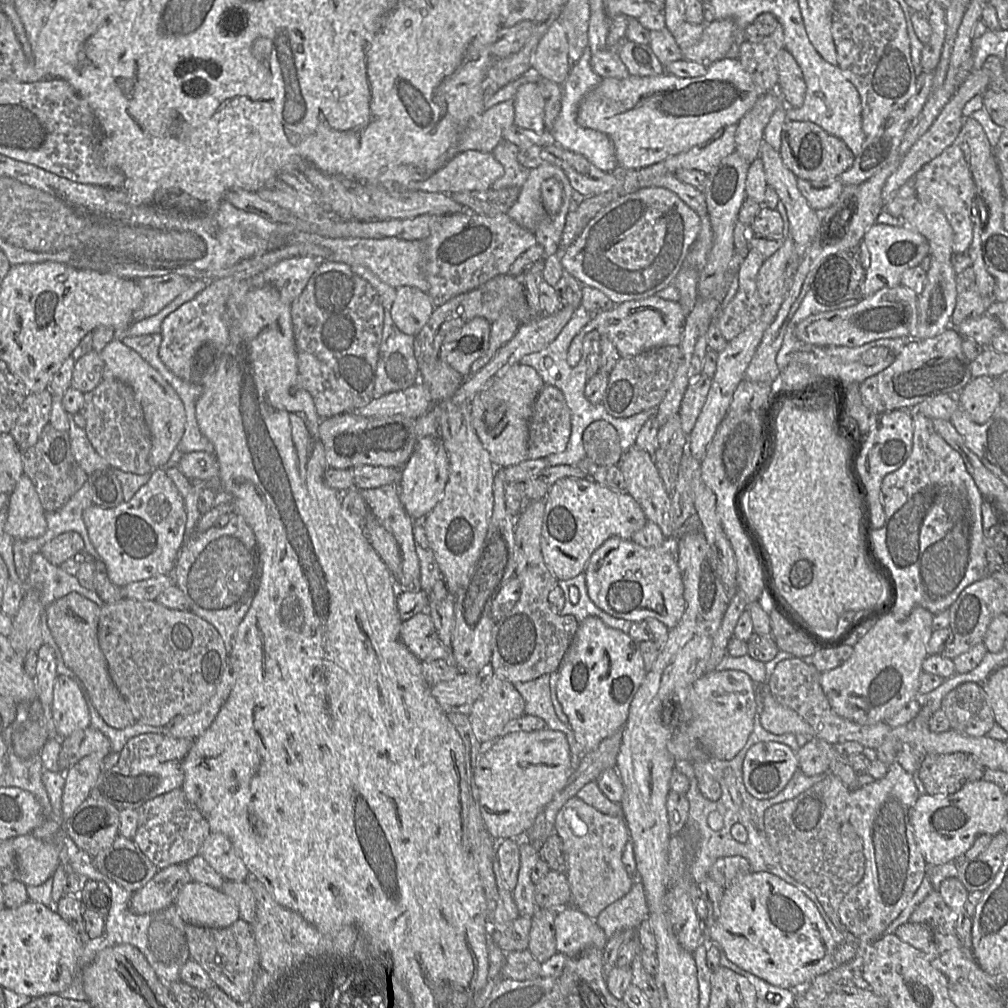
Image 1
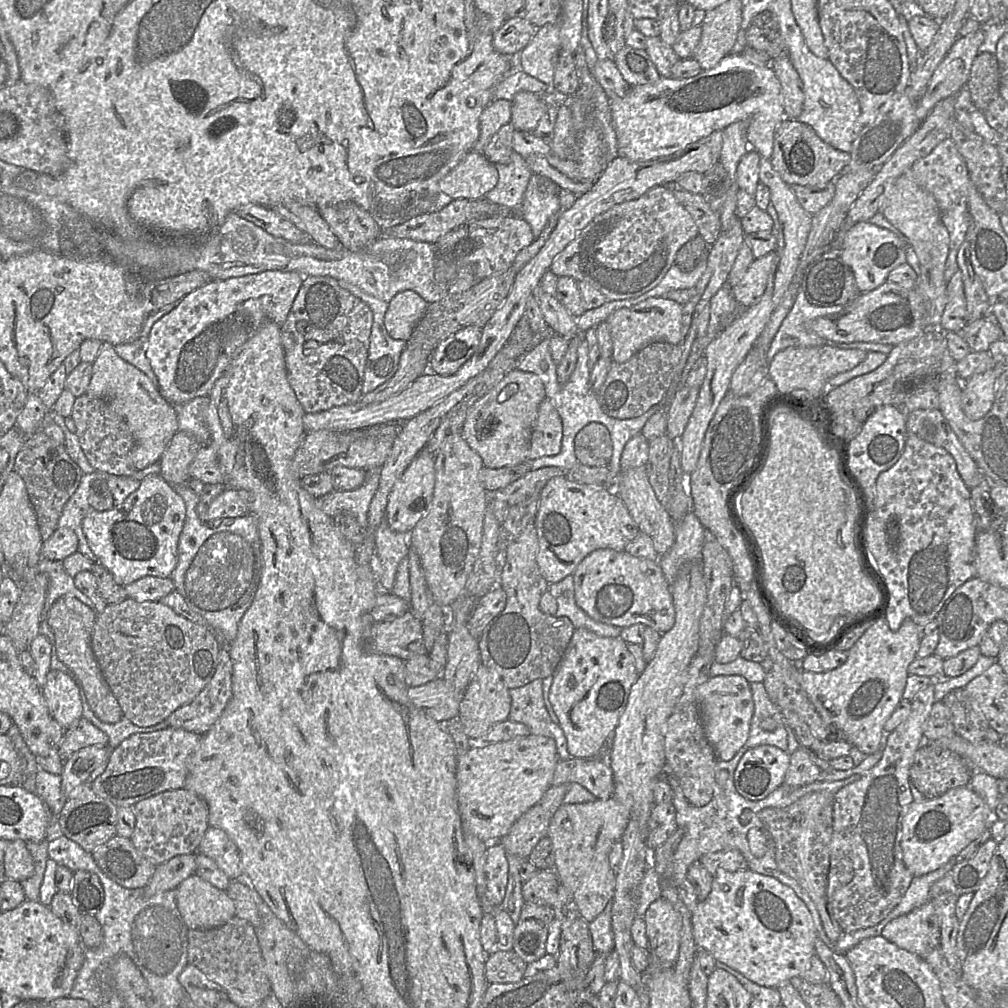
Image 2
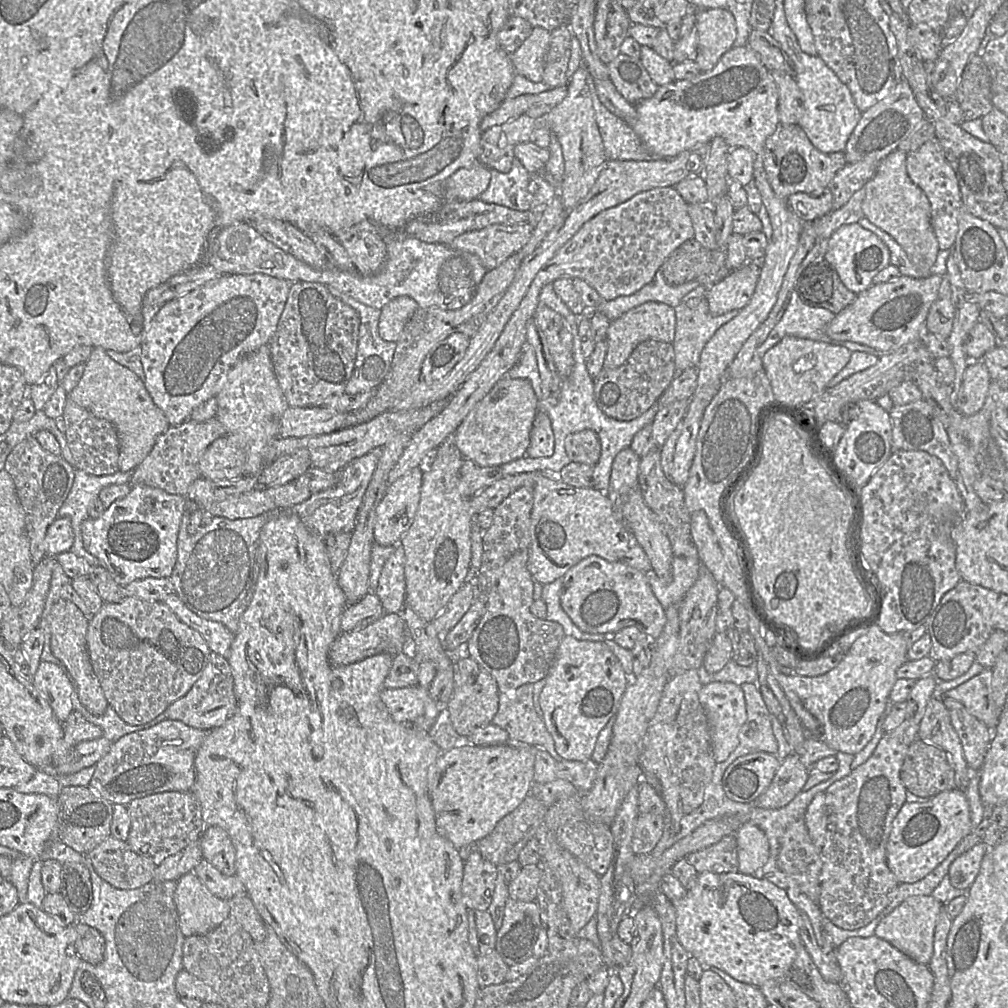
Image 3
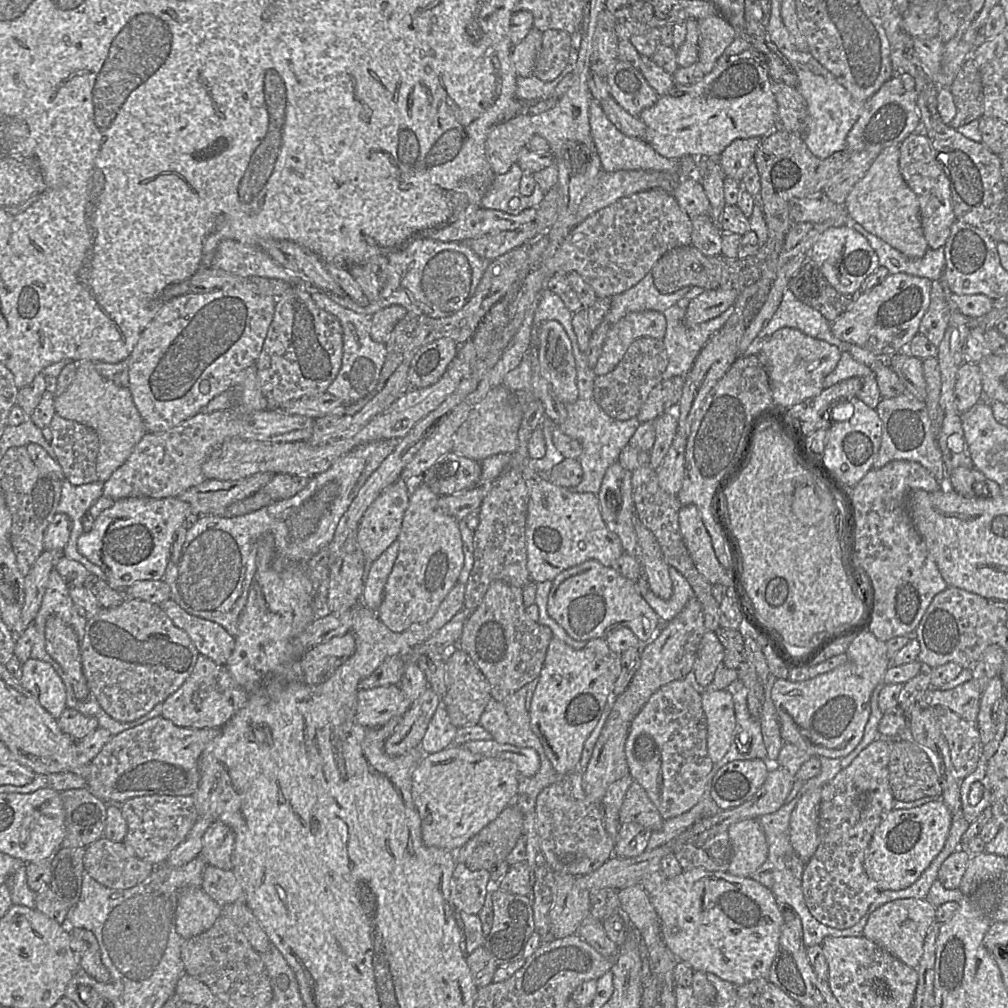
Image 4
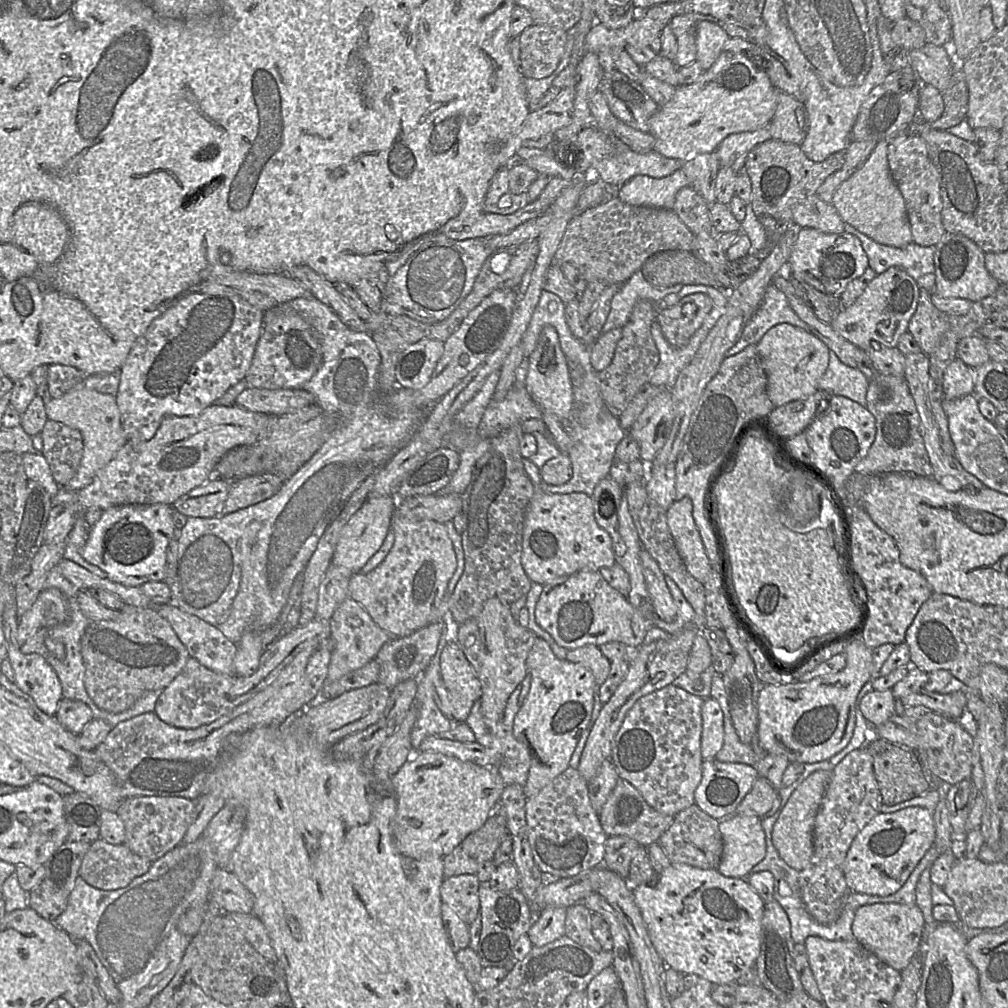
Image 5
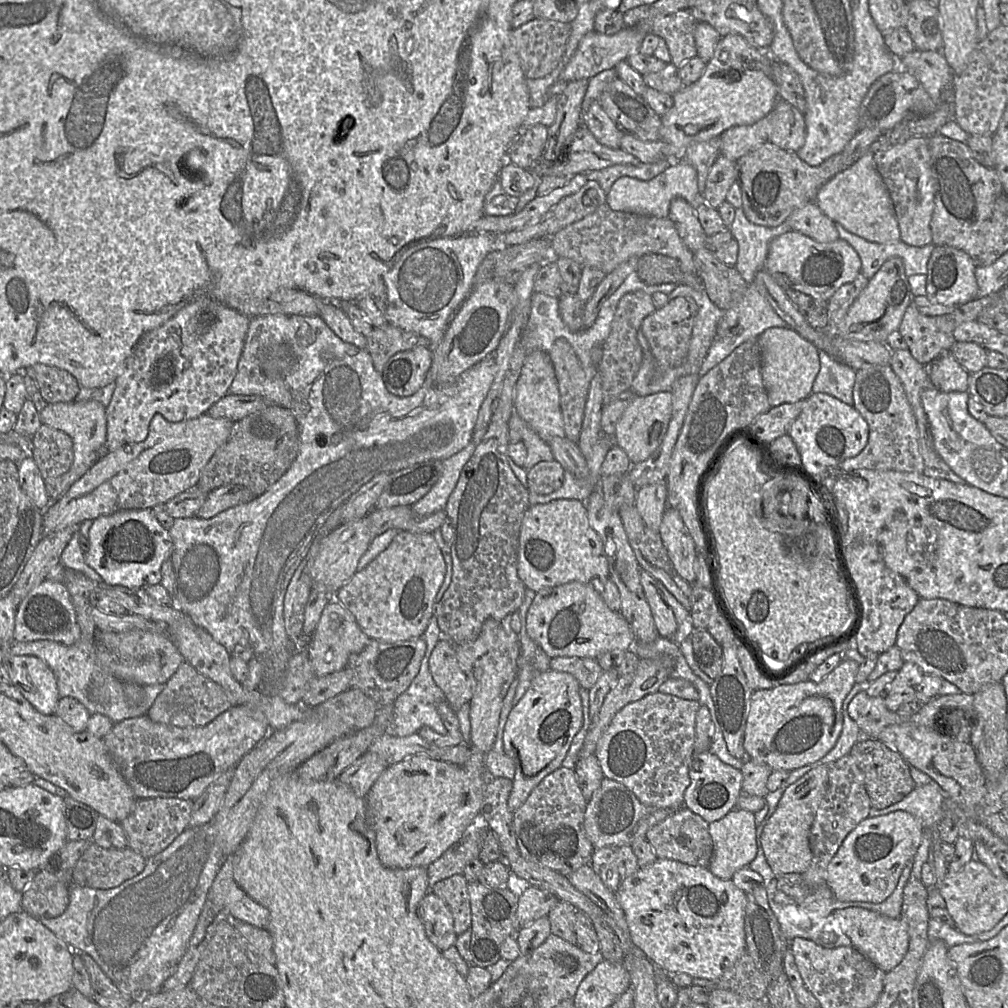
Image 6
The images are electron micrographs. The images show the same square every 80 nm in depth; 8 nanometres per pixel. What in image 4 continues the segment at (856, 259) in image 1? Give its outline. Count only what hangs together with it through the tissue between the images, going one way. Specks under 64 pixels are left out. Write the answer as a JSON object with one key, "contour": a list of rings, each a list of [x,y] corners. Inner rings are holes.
{"contour":[[[808,259],[790,279],[788,289],[804,304],[819,311],[833,323],[856,300],[853,294],[842,294],[833,288],[820,269]]]}

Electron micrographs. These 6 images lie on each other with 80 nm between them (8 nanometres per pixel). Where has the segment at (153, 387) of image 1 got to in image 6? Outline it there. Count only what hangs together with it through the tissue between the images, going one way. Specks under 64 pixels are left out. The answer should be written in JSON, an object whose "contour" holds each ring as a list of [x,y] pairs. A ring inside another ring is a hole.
{"contour":[[[95,400],[50,403],[40,412],[40,418],[42,424],[65,432],[73,442],[74,461],[69,471],[57,478],[45,479],[49,498],[57,500],[103,456],[107,436],[106,407]]]}

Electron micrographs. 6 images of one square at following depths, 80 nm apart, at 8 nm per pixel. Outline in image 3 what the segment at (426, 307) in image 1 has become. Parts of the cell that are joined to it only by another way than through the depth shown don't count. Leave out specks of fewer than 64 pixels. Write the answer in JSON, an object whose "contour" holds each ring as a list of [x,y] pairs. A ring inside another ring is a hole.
{"contour":[[[408,296],[397,297],[383,306],[378,325],[381,339],[397,342],[406,323],[418,309],[415,300]]]}

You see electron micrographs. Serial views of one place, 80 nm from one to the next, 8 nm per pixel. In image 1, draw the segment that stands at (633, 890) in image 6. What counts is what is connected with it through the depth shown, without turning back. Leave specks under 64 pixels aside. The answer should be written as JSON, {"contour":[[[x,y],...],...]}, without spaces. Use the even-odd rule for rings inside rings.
{"contour":[[[749,873],[744,876],[738,876],[728,888],[723,890],[723,897],[720,903],[720,910],[717,919],[708,927],[705,926],[705,938],[718,946],[722,954],[724,954],[732,963],[743,970],[763,979],[764,981],[781,988],[795,988],[796,986],[808,986],[816,977],[824,975],[834,968],[838,967],[835,963],[835,953],[838,948],[837,942],[834,940],[832,933],[817,909],[816,905],[799,889],[788,884],[779,877],[766,873]]]}

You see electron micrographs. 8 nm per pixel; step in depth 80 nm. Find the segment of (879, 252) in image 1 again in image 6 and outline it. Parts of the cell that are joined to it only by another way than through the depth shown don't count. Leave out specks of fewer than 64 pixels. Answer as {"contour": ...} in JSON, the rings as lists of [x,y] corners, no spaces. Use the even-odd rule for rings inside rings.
{"contour":[[[790,230],[769,243],[763,270],[785,290],[792,287],[816,299],[828,300],[843,284],[852,282],[861,271],[855,249],[840,238],[821,243],[798,231]]]}

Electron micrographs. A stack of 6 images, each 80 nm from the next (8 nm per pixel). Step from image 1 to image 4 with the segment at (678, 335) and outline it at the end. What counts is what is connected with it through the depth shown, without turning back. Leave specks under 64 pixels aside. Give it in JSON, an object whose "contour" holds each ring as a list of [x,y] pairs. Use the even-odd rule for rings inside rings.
{"contour":[[[645,310],[627,314],[609,328],[594,367],[595,374],[604,375],[612,371],[634,340],[640,337],[663,340],[666,328],[667,321],[663,312]]]}

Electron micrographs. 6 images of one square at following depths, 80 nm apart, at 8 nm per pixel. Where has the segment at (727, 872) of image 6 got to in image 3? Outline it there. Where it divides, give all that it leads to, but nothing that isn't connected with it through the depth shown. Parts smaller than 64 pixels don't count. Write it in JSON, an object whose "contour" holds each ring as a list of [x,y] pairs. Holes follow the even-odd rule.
{"contour":[[[742,824],[735,832],[737,842],[738,870],[753,875],[762,867],[769,856],[769,843],[765,833],[756,825]]]}

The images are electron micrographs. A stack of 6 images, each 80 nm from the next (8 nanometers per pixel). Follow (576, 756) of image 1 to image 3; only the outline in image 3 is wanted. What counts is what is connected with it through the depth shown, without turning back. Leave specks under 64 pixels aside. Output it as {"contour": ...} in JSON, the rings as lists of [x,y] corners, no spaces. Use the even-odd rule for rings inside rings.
{"contour":[[[533,683],[500,694],[499,708],[491,723],[505,729],[509,740],[519,741],[558,757],[554,741],[539,708],[534,704]]]}

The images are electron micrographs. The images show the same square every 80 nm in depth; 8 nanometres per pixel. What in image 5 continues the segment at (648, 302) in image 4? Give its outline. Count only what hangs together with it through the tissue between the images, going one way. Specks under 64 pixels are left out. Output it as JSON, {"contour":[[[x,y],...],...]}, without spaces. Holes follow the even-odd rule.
{"contour":[[[640,271],[635,272],[613,296],[607,319],[602,327],[602,334],[615,328],[622,328],[638,300],[648,300],[657,304],[666,295],[677,293],[680,290],[681,286],[663,290],[654,288]]]}

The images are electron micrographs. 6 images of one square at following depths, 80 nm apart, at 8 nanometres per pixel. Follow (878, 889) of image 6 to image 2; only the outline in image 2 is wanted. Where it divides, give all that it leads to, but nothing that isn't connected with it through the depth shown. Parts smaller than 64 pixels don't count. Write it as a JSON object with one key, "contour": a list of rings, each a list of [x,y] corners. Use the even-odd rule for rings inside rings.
{"contour":[[[969,785],[951,789],[937,798],[913,801],[902,825],[904,864],[915,877],[928,874],[958,855],[985,830],[990,830],[996,820],[994,810]]]}

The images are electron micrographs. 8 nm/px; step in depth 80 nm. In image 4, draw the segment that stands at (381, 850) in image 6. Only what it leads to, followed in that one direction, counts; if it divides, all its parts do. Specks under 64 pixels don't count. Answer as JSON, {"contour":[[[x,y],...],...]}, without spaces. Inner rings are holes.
{"contour":[[[451,745],[450,747],[439,752],[425,754],[414,770],[412,776],[412,796],[421,819],[421,833],[423,843],[429,847],[440,848],[448,851],[456,851],[474,835],[476,835],[482,828],[493,821],[505,808],[508,806],[516,806],[515,799],[519,789],[519,780],[520,773],[514,763],[511,761],[473,753],[464,748],[462,745]]]}

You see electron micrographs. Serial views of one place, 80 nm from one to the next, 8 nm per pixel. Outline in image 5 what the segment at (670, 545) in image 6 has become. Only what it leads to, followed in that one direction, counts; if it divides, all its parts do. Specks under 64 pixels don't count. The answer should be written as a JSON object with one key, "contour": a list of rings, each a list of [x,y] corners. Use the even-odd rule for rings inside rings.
{"contour":[[[689,498],[674,501],[667,509],[667,524],[688,572],[704,584],[712,572],[712,565],[695,524]]]}

